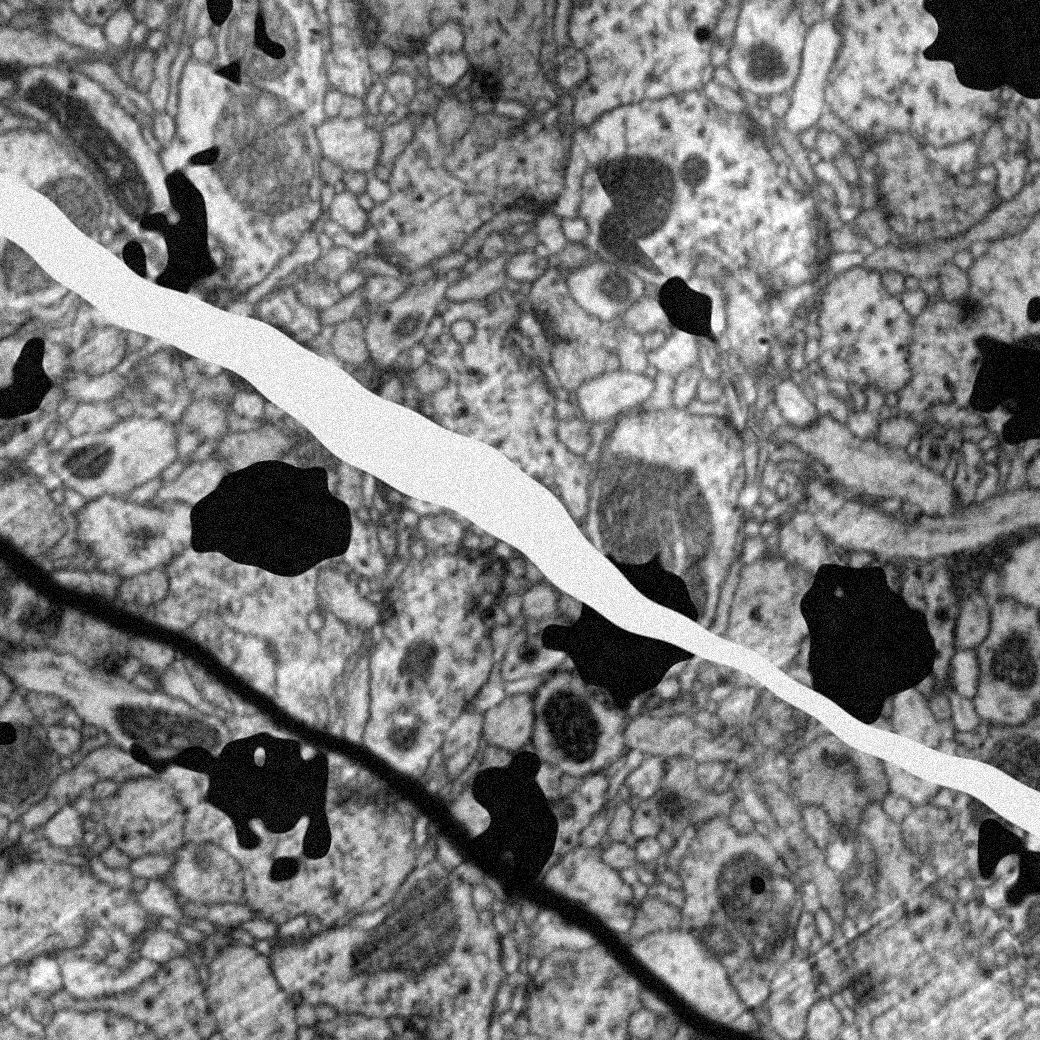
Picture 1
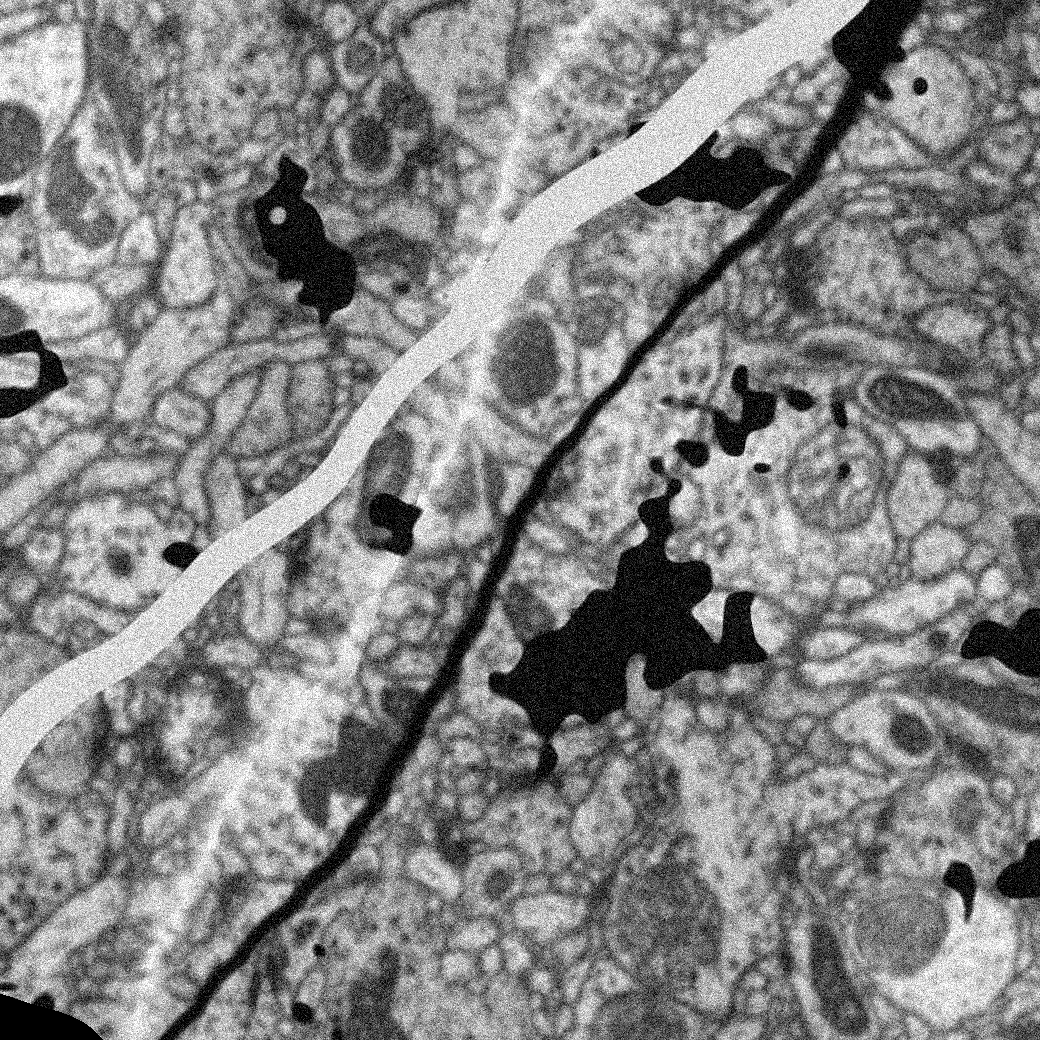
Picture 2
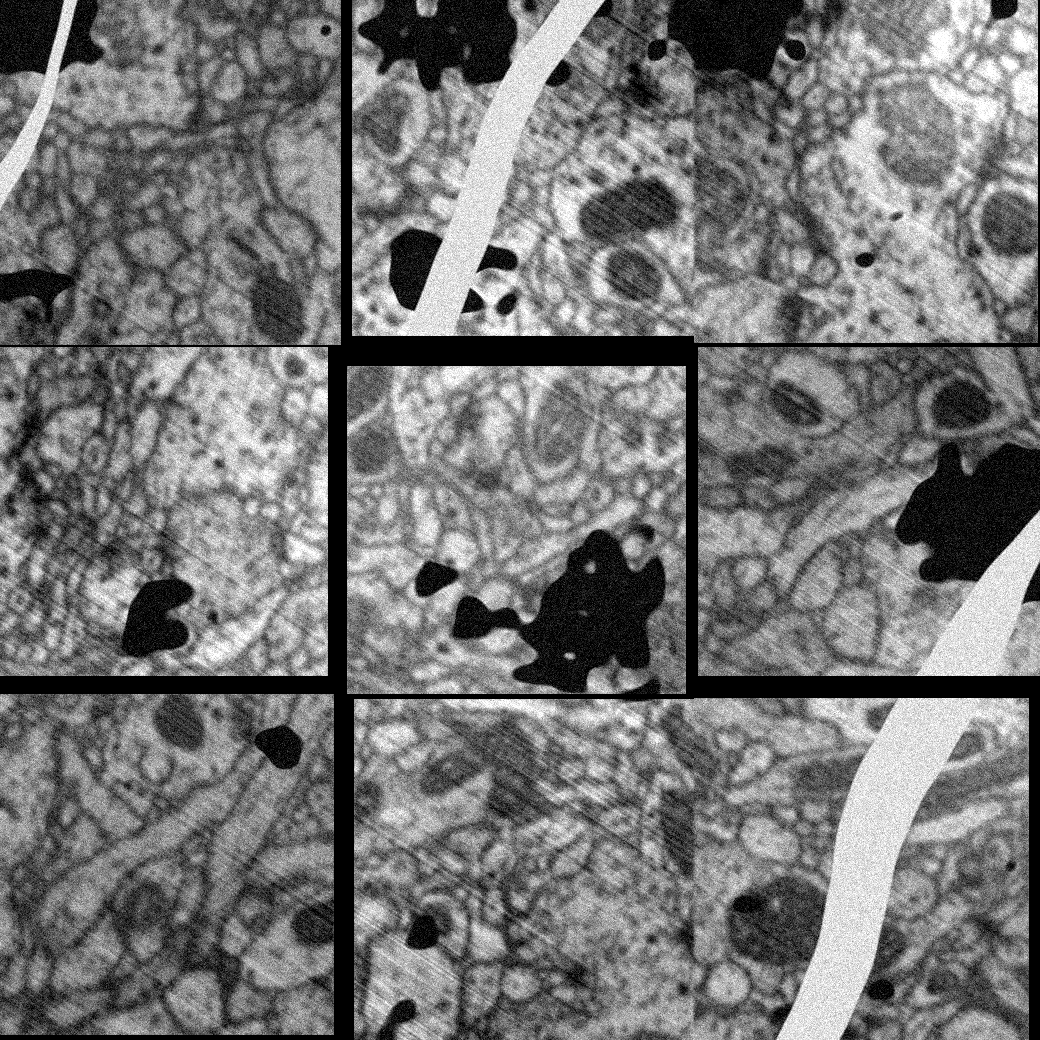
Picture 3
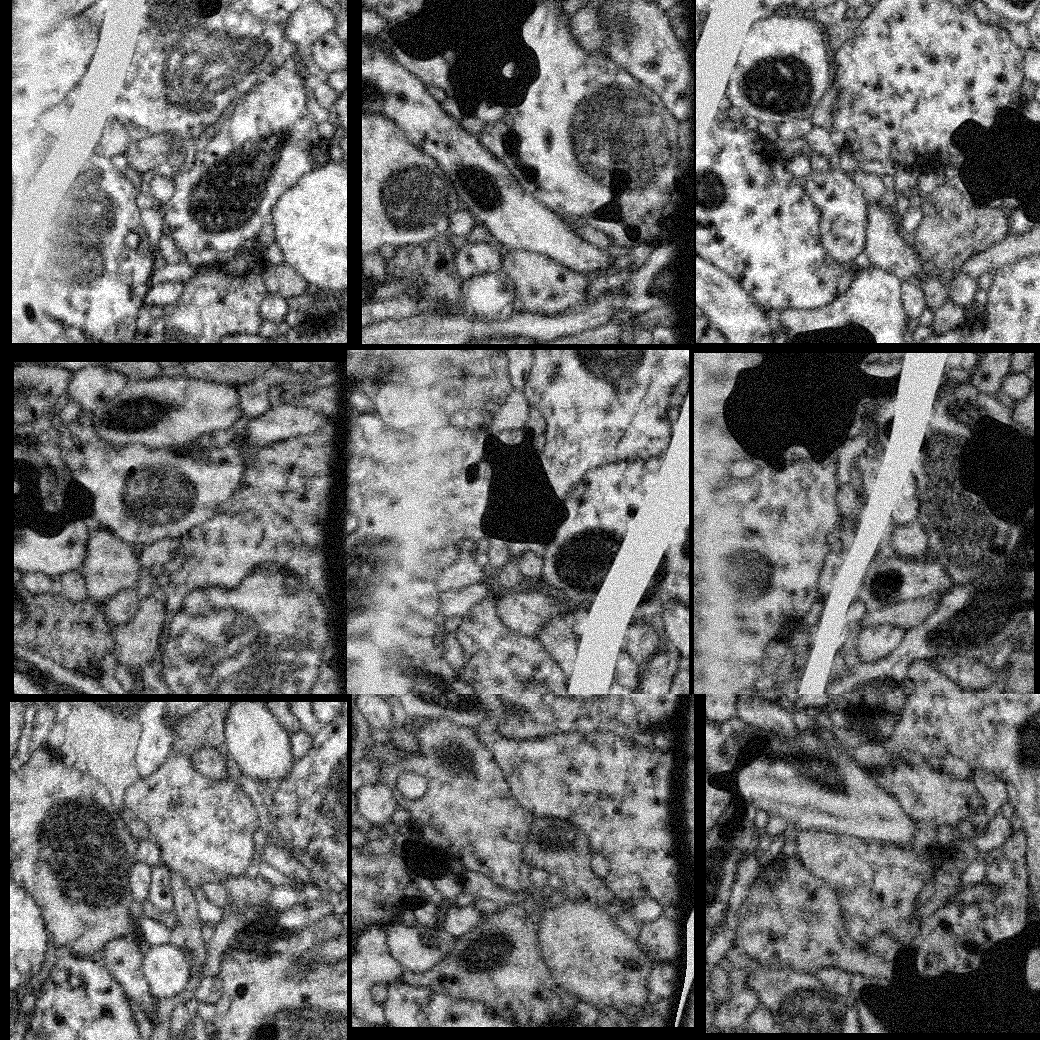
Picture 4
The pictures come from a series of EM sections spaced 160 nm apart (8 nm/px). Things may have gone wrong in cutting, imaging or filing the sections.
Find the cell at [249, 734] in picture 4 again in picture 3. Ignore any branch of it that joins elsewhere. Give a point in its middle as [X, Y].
[196, 1000]

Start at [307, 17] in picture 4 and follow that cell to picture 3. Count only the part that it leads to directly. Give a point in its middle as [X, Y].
[391, 737]

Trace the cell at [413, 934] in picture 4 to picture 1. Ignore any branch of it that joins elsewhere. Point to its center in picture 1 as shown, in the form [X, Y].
[85, 979]

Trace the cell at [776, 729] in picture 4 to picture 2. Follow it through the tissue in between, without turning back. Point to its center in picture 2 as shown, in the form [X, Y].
[228, 409]

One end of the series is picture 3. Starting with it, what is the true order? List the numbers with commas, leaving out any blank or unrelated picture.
3, 2, 1, 4

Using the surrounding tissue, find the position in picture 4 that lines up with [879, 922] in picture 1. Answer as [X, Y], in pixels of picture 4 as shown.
[219, 871]

